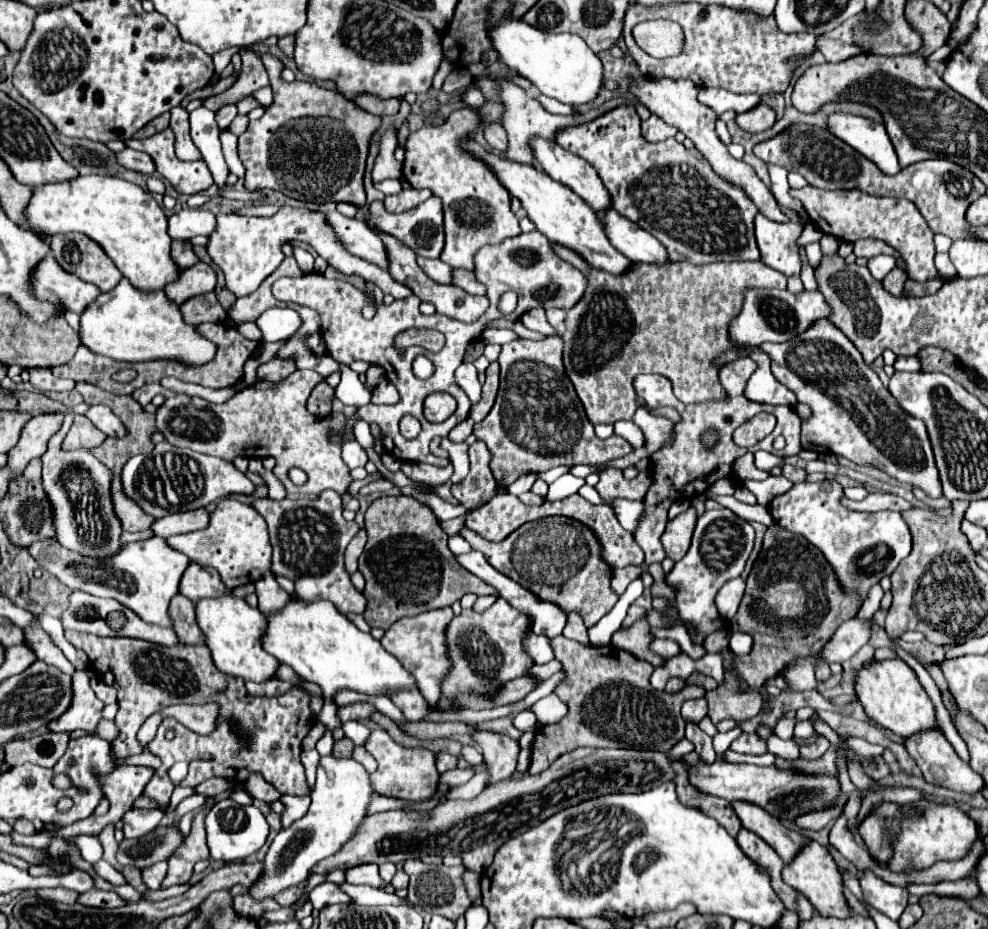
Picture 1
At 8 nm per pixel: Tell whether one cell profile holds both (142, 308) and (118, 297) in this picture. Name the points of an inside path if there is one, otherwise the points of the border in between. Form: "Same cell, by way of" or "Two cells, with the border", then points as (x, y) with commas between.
Same cell, by way of (130, 301)

